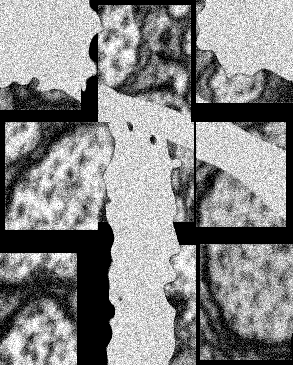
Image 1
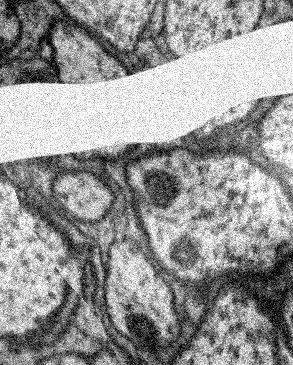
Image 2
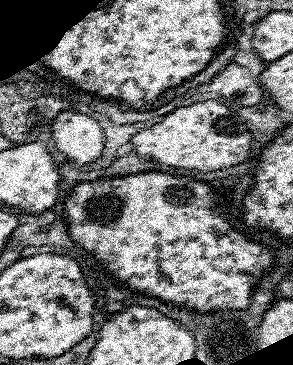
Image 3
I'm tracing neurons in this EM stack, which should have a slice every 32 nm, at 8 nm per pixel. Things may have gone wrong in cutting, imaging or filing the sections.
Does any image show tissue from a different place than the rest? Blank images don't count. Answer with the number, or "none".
none

